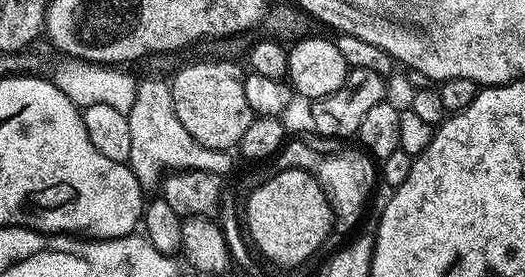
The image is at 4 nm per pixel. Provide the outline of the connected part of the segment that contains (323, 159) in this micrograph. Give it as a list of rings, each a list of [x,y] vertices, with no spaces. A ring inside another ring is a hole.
[[[290,138],[283,144],[281,152],[276,157],[277,167],[299,168],[316,178],[324,190],[324,194],[330,203],[330,209],[334,211],[334,222],[337,231],[353,233],[362,215],[366,212],[366,203],[370,200],[370,191],[376,184],[376,164],[365,151],[358,152],[321,152],[313,148],[302,138]]]

